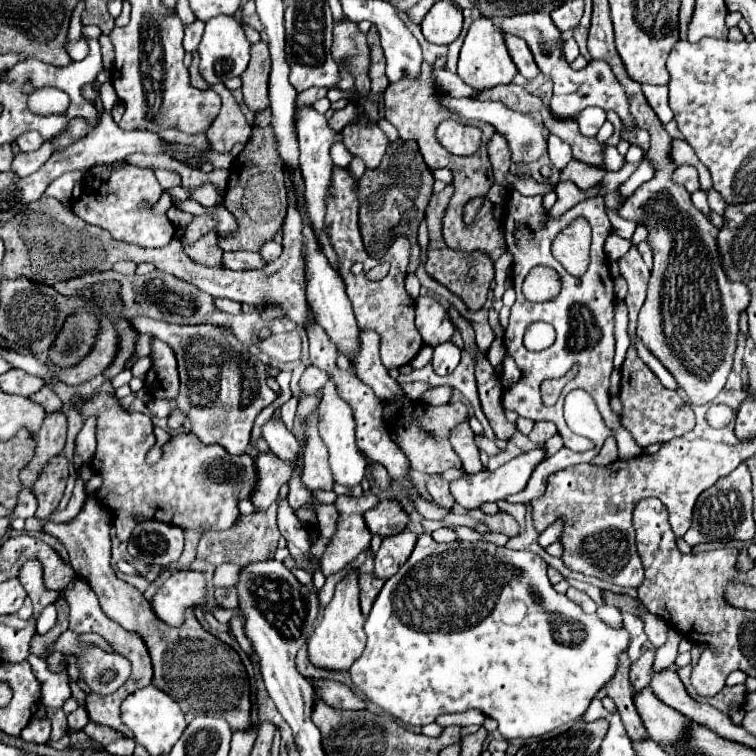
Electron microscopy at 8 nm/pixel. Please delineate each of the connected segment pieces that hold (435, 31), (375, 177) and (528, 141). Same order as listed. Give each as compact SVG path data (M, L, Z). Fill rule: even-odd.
M437 1L425 15L421 29L429 43L449 45L459 37L461 25L463 25L461 7L455 5L453 1Z
M397 141L391 143L387 149L387 159L393 159L387 163L387 167L379 169L367 169L363 177L359 179L359 227L363 235L365 249L369 257L381 259L393 239L397 235L407 235L411 241L411 261L409 261L409 273L415 273L419 267L419 243L417 243L417 227L421 219L425 217L427 203L433 193L433 177L429 167L425 165L415 141Z
M443 97L443 105L451 109L451 113L457 113L465 119L481 119L487 121L495 127L495 131L505 137L509 153L511 153L511 163L515 165L527 165L537 161L545 151L547 151L547 127L543 123L537 123L531 115L519 113L503 105L501 101L479 101L479 99L453 99L453 97Z

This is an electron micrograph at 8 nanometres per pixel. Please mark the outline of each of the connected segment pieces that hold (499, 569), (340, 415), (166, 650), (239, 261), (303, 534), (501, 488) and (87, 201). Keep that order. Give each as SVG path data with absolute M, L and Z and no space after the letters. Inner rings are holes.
M429 533L419 535L411 557L399 567L399 571L391 579L385 581L365 621L365 633L367 633L367 647L363 655L357 659L357 663L351 665L351 679L355 687L367 695L369 701L377 703L383 711L403 721L405 725L427 725L427 723L433 723L435 717L443 713L461 713L469 709L479 709L481 713L485 713L487 717L499 723L499 733L505 739L541 737L569 721L575 721L579 715L583 715L591 699L595 697L595 693L601 687L605 687L605 683L615 675L619 655L627 651L631 643L625 627L613 629L605 621L601 621L597 613L583 613L579 605L569 601L565 595L557 593L547 579L547 563L539 555L531 551L511 551L507 547L499 547L487 541L459 541L457 539L451 543L435 543ZM503 611L523 611L523 617L519 619L519 623L507 623L503 619Z
M329 381L323 387L323 397L321 397L321 405L319 405L319 433L329 449L329 463L331 463L333 481L337 481L341 485L359 485L365 475L367 459L357 447L355 417L353 417L351 407L347 405L347 401L343 401L339 397L335 383L329 383Z
M87 497L85 507L73 521L63 525L43 521L43 525L51 537L63 543L69 553L71 567L91 585L103 613L119 623L125 631L135 631L145 641L155 671L153 685L179 701L187 721L197 715L211 715L223 717L233 731L251 725L249 679L237 651L205 631L195 613L187 613L183 629L171 629L169 625L163 625L163 621L159 621L155 613L151 613L151 603L143 599L143 593L115 577L111 569L111 517L95 497Z
M225 251L221 265L225 269L233 269L233 271L243 271L243 269L263 269L263 261L257 253L249 253L249 251Z
M283 485L283 489L279 492L279 511L277 511L277 525L279 525L279 531L281 535L287 539L287 549L291 553L291 557L297 559L297 563L307 569L307 571L315 571L315 565L309 561L307 553L309 553L309 547L311 543L307 541L307 529L305 525L297 519L295 511L289 507L287 501L288 485Z
M537 447L533 451L527 451L527 453L511 459L509 463L505 463L497 471L481 471L477 475L463 475L459 481L451 483L451 493L453 493L455 501L461 507L465 507L465 509L479 509L483 503L499 501L499 499L503 499L507 495L523 491L525 485L527 485L527 481L529 481L529 477L531 477L531 471L543 461L543 457L545 457L543 447Z
M95 165L85 171L83 193L71 201L71 211L85 223L107 229L117 241L137 247L163 247L175 237L175 225L167 215L157 215L153 207L143 207L145 202L154 206L162 193L163 189L151 169L123 165L109 173L109 167Z

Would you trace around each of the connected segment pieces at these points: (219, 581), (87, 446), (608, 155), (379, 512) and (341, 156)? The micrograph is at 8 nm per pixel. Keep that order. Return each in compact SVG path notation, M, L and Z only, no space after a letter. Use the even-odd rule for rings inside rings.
M223 563L215 569L215 577L213 577L213 583L215 587L231 587L239 581L239 573L241 573L241 567L233 563Z
M95 415L87 417L83 429L79 431L79 435L75 439L75 449L81 453L85 463L89 463L93 459L95 449L97 449L97 443L95 443L95 421L97 421Z
M605 145L605 167L607 167L607 171L621 171L623 165L625 165L625 159L619 155L617 147Z
M383 499L365 513L365 525L371 535L391 537L395 531L403 531L409 525L409 515L395 499Z
M335 143L335 145L333 145L331 157L333 157L335 165L337 165L337 167L343 167L343 169L345 169L345 167L351 163L351 159L353 159L353 155L345 149L343 143Z

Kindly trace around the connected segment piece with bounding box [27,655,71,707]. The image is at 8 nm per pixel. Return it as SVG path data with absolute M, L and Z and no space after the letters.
M35 655L27 657L27 663L31 665L33 673L37 675L37 681L41 683L41 701L47 707L61 707L69 697L71 697L71 689L69 689L69 675L65 673L53 673L47 669L47 661L39 659Z

